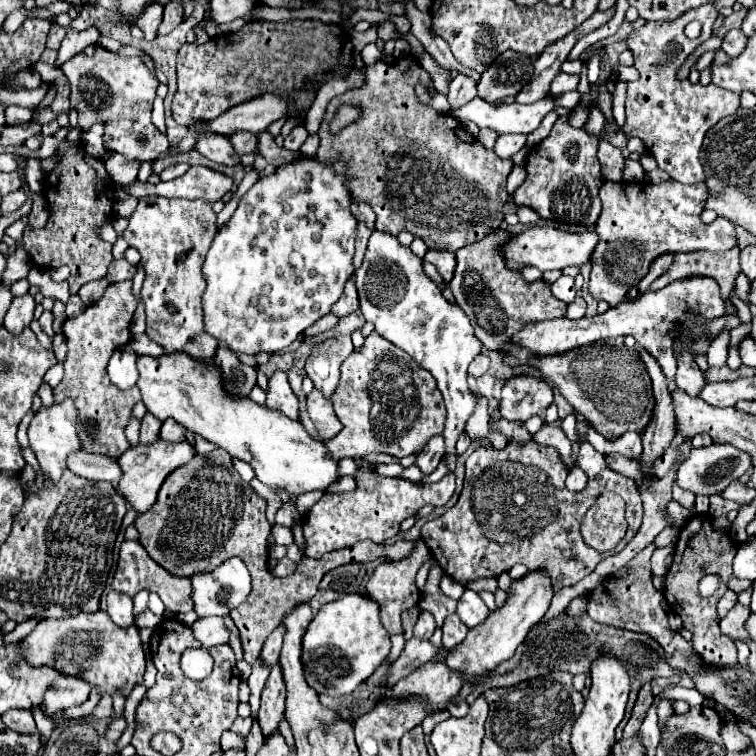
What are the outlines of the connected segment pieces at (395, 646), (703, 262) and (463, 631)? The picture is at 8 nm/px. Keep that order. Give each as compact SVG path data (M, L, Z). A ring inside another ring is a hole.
M391 636L391 652L387 656L387 664L395 662L395 658L401 654L403 646L405 646L405 636Z
M739 248L727 250L727 254L711 254L705 250L699 250L695 254L675 254L669 270L651 284L651 290L659 290L675 280L693 276L715 278L715 282L721 286L725 312L737 312L737 306L731 300L731 292L735 288L735 278L739 276Z
M451 614L445 618L445 624L443 624L443 646L445 648L453 648L457 646L459 642L463 642L463 638L467 636L469 628L463 626L463 622L459 620L457 614Z

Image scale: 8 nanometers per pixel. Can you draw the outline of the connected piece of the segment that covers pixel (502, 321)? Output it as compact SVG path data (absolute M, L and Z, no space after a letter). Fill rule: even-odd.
M499 228L495 230L495 234L489 234L489 238L457 250L457 270L453 280L449 282L457 304L471 320L475 336L487 350L497 350L499 342L507 342L507 338L511 338L511 334L515 334L515 330L519 330L519 326L525 326L527 322L563 318L567 308L565 302L559 302L551 294L551 288L543 280L527 284L521 274L507 270L507 266L499 262L495 246L499 246L503 238L511 238L511 234Z

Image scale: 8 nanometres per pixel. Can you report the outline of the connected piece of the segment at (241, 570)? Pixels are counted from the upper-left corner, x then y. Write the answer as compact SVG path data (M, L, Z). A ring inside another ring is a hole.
M239 558L223 562L207 574L191 576L193 602L199 616L227 616L251 592L249 570Z

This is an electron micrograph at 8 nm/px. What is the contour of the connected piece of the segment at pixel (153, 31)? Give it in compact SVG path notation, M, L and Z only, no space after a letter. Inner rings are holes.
M151 4L151 6L147 6L143 18L139 18L139 22L135 22L135 26L139 26L145 32L145 40L155 40L161 18L163 18L163 6Z

